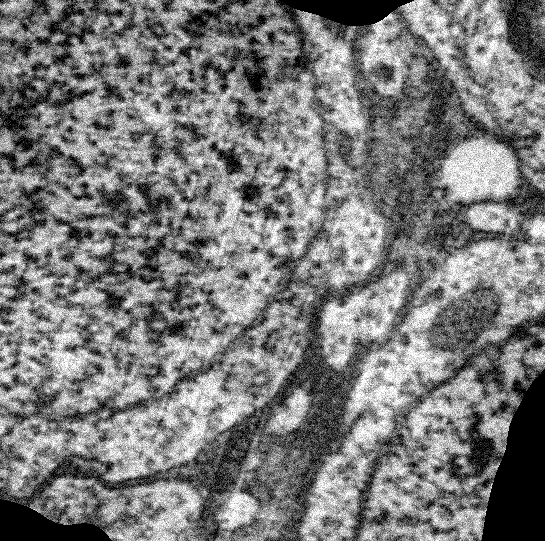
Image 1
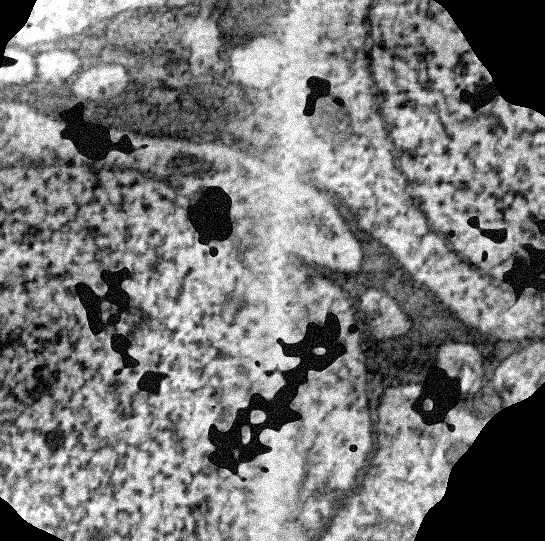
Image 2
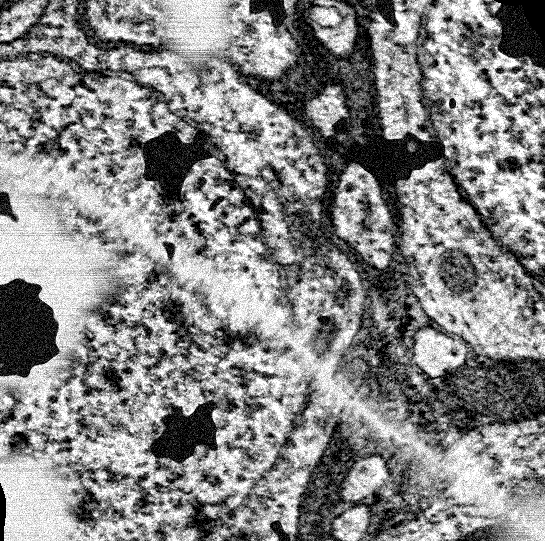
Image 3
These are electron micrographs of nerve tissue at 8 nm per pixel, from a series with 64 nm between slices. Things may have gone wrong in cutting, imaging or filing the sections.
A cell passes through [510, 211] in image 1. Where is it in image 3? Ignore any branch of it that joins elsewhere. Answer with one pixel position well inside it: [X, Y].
[436, 355]

